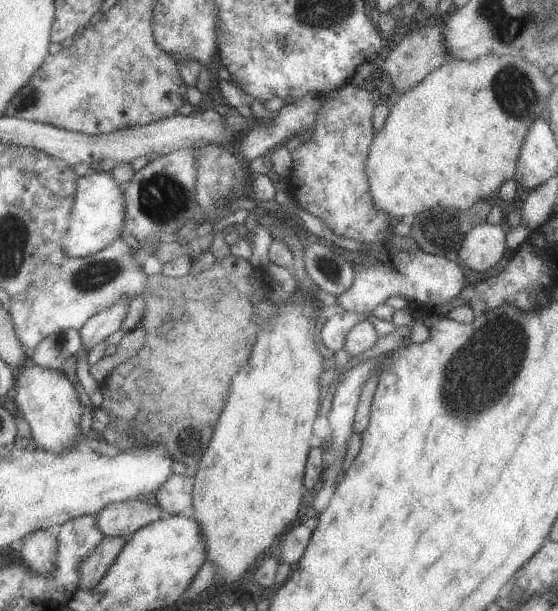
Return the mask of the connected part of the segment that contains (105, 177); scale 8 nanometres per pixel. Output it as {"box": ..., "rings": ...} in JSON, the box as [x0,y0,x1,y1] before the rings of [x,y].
{"box":[60,171,126,258],"rings":[[[108,171],[93,172],[76,179],[68,229],[60,239],[60,251],[68,255],[68,258],[88,256],[126,237],[121,183]]]}

